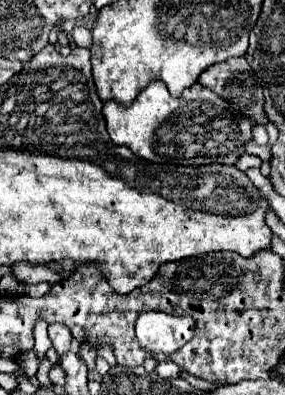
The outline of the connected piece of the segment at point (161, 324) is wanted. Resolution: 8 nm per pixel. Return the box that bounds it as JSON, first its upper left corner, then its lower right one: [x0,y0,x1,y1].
[135,312,195,354]

